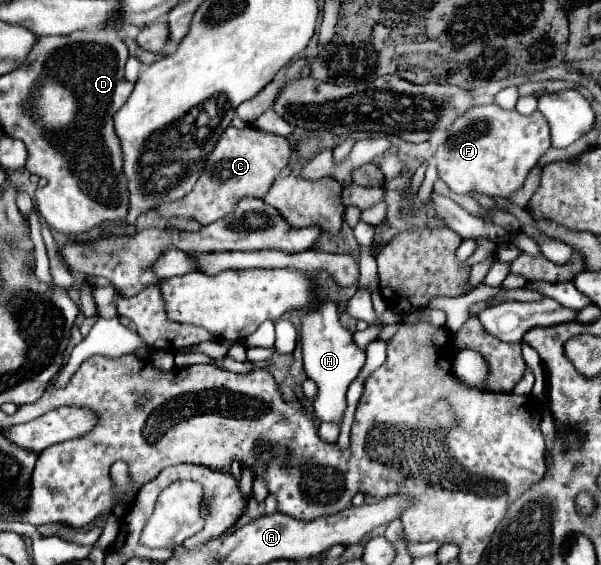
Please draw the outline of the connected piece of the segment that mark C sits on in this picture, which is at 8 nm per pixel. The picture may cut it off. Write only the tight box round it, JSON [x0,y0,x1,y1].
[158,127,290,225]

